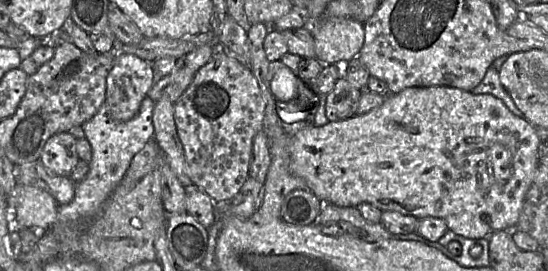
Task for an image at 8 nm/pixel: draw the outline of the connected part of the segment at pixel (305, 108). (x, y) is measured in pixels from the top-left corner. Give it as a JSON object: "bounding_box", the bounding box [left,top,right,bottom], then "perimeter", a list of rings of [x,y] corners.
{"bounding_box":[275,81,319,137],"perimeter":[[[296,81],[295,100],[283,102],[276,99],[275,101],[278,119],[290,137],[306,127],[315,125],[319,97],[316,92],[312,93],[305,87],[304,81]]]}

